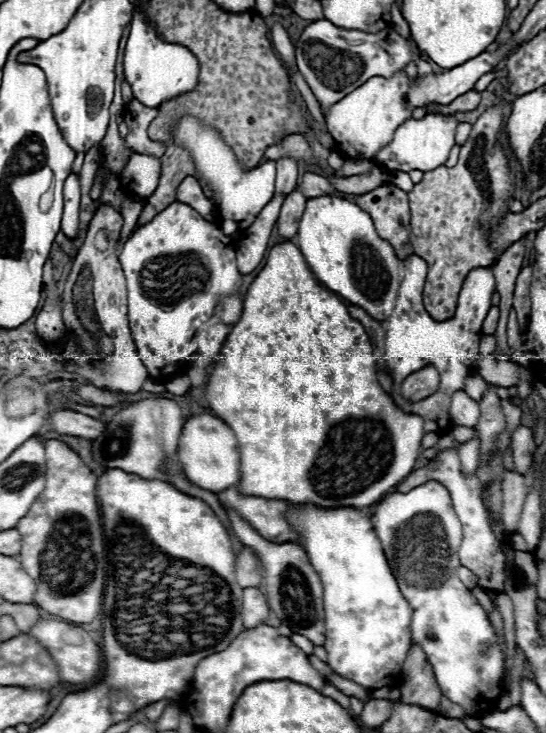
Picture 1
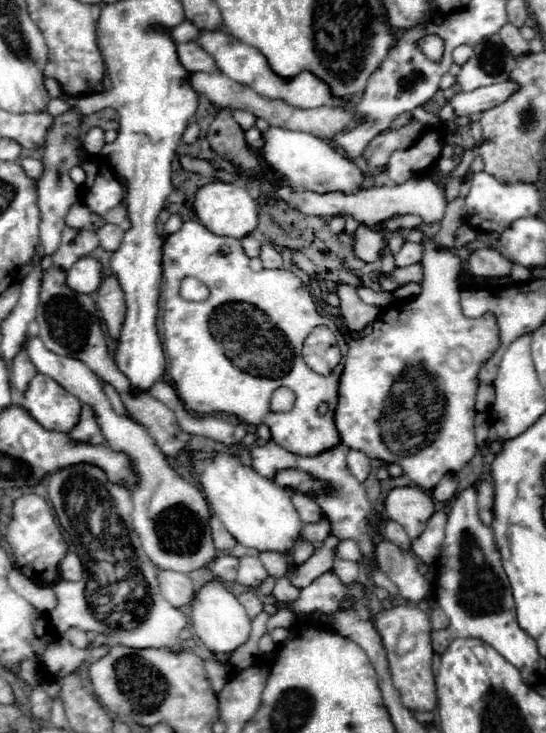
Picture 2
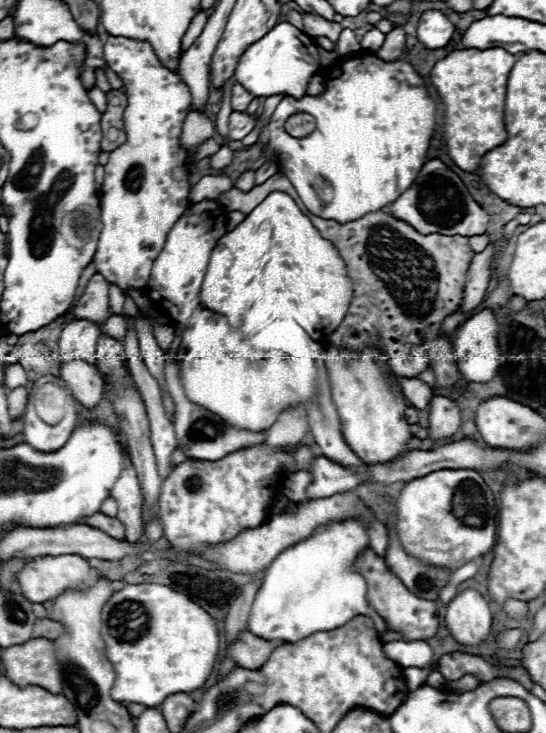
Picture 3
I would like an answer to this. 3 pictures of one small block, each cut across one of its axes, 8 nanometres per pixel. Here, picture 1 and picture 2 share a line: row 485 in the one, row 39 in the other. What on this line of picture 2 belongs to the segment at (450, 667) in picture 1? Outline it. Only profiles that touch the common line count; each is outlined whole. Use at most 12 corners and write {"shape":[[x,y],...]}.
{"shape":[[436,36],[420,40],[420,48],[428,58],[440,60],[444,50]]}

